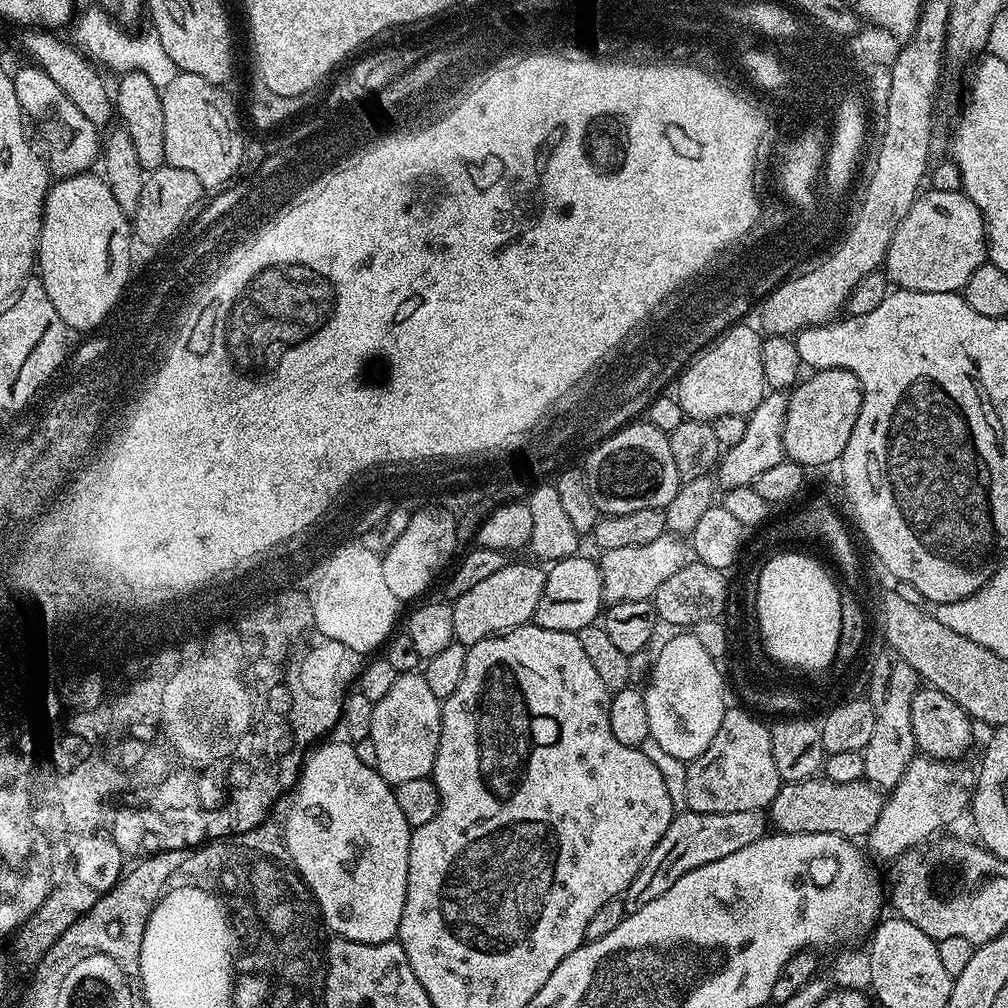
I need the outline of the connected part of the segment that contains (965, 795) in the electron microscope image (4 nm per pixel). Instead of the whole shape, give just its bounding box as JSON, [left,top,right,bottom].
[866,754,977,860]

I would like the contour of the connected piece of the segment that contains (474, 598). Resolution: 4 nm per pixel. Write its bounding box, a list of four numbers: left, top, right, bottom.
[452,562,545,646]

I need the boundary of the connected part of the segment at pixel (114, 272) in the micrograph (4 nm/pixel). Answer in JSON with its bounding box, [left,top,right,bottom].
[38,171,133,328]

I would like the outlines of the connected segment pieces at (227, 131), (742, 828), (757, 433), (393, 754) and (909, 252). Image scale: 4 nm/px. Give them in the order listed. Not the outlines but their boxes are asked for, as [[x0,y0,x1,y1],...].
[[162,71,246,190],[624,810,769,912],[714,391,788,489],[369,672,442,785],[884,192,988,296]]

